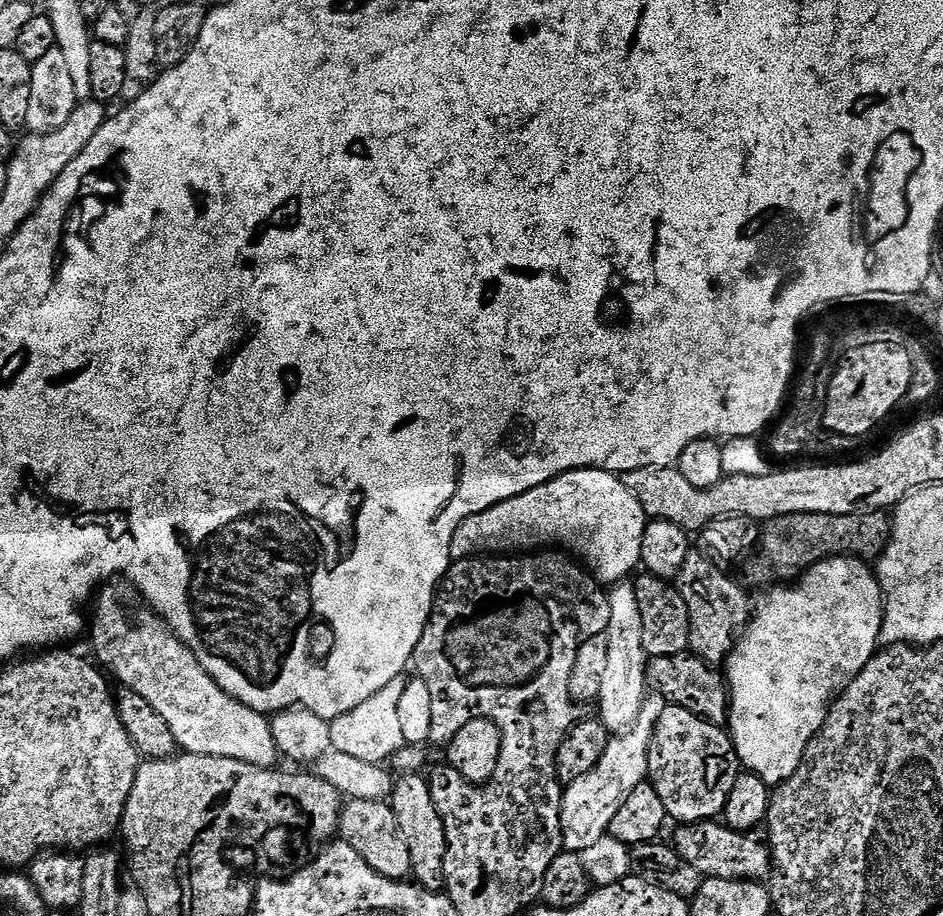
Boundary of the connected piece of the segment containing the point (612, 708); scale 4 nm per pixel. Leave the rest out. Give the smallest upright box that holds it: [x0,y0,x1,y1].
[598,582,649,716]

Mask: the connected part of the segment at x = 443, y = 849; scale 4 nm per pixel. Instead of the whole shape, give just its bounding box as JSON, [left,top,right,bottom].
[390,774,447,892]

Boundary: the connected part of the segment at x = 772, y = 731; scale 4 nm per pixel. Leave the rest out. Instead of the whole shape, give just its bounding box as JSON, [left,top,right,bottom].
[726,554,886,786]

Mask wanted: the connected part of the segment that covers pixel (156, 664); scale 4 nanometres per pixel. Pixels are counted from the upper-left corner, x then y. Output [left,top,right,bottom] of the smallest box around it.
[90,582,278,764]

